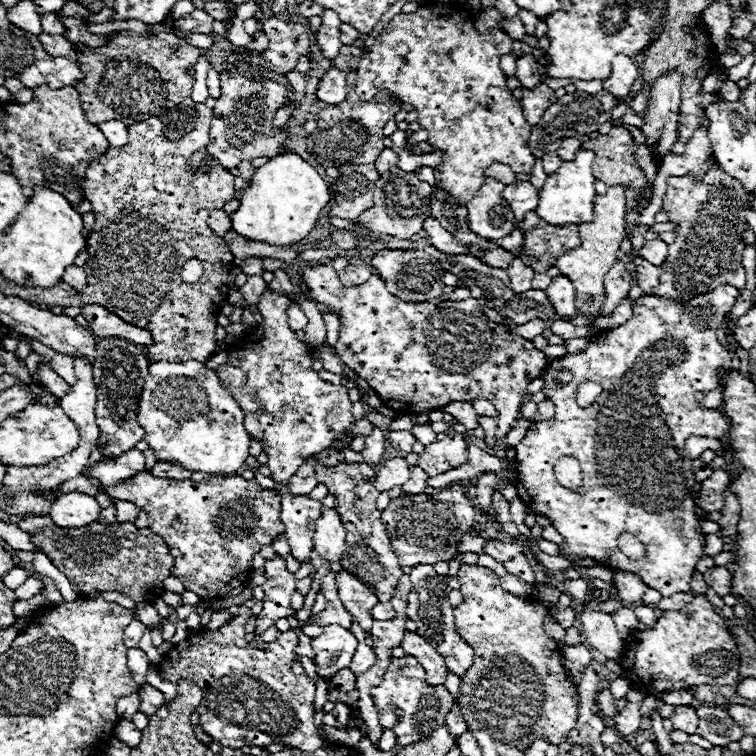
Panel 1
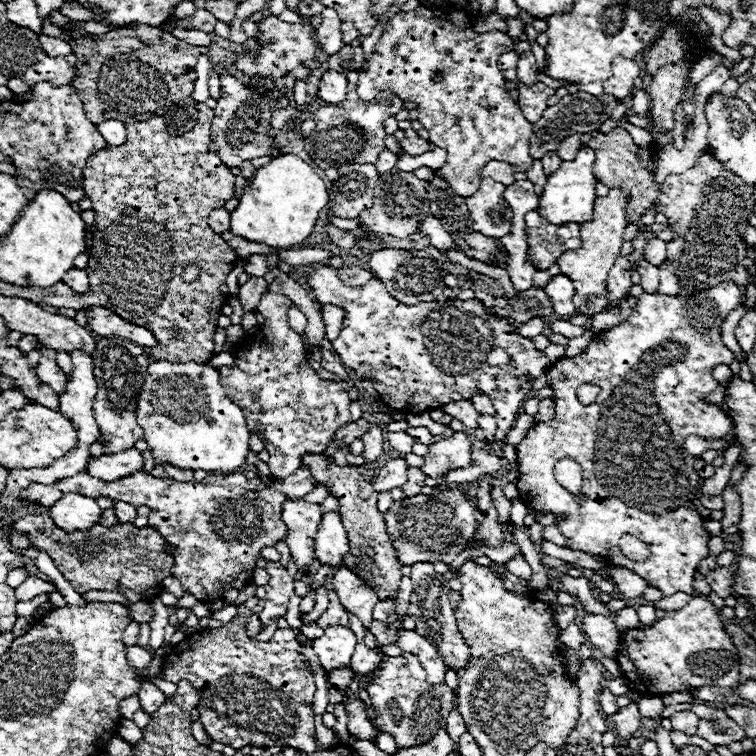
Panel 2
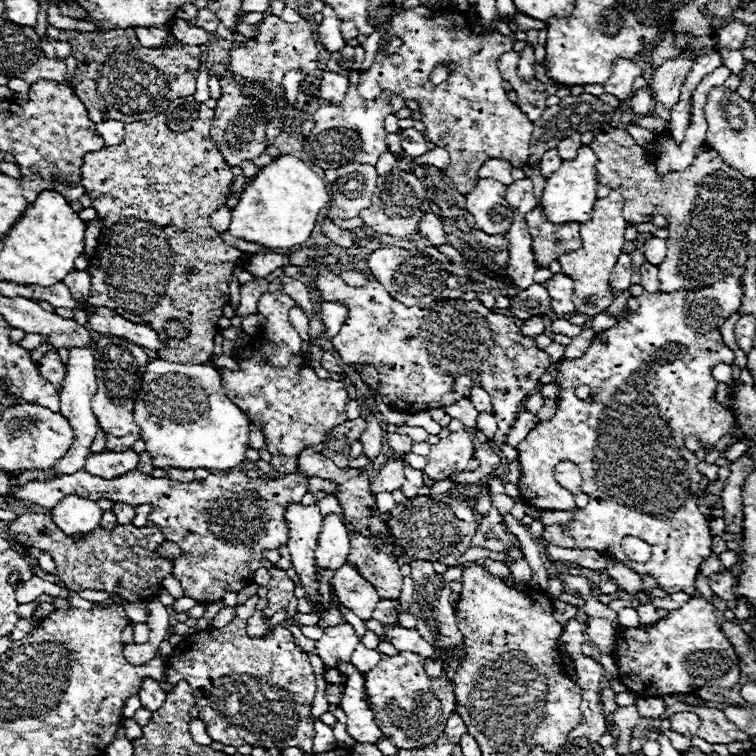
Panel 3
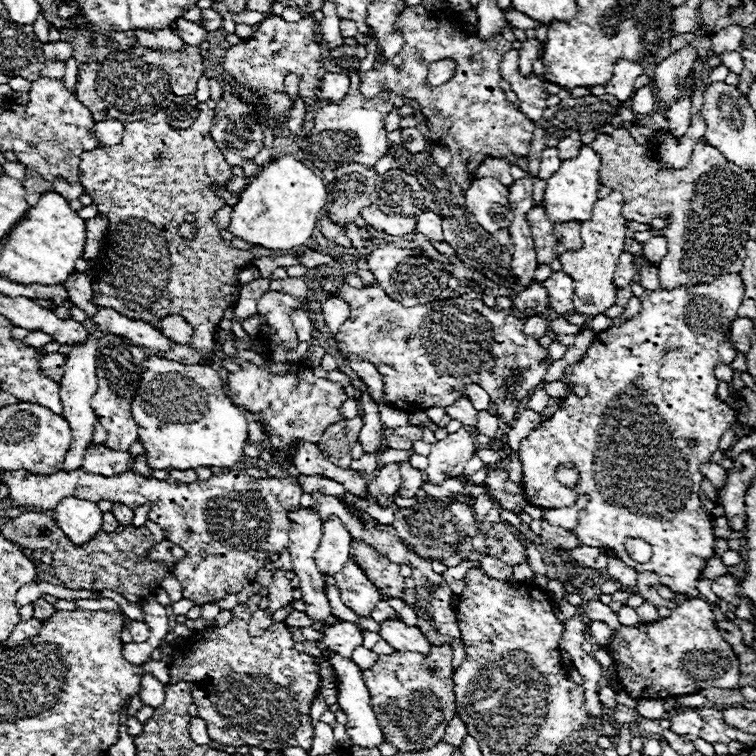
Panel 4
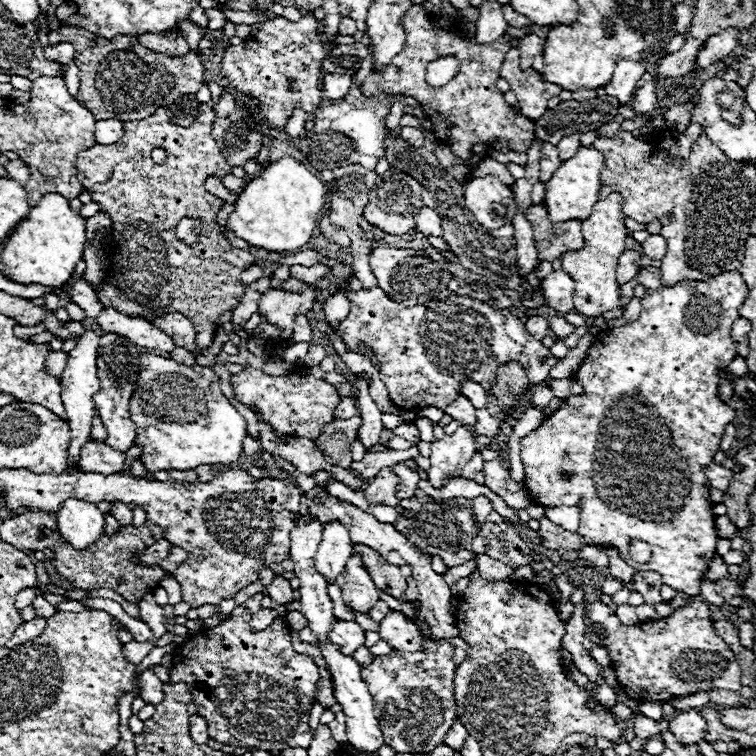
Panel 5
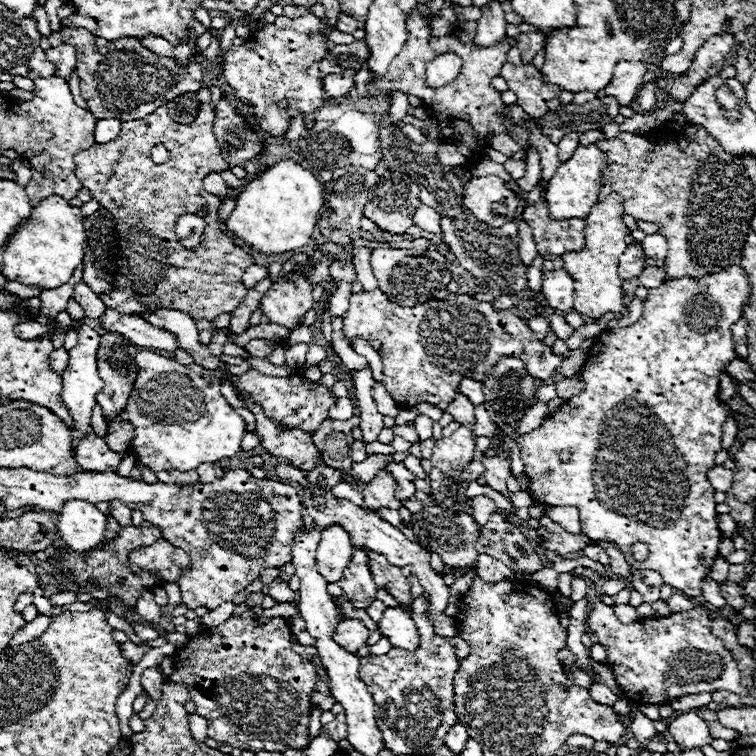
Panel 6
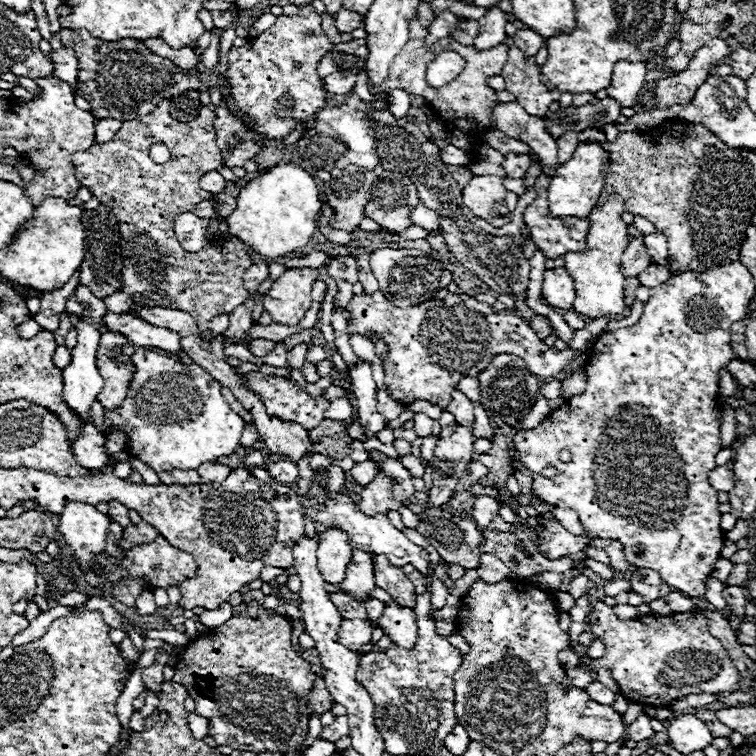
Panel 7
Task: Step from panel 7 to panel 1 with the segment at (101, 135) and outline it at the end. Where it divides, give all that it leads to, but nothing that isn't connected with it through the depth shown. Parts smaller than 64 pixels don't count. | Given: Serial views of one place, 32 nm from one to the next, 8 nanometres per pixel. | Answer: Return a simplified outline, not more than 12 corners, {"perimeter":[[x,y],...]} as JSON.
{"perimeter":[[120,120],[98,124],[112,146],[128,144],[128,126]]}

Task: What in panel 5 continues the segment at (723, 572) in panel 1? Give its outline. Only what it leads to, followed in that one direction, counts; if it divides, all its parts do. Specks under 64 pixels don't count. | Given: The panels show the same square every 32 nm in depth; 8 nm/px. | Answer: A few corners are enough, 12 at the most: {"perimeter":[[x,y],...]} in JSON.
{"perimeter":[[730,578],[714,582],[716,594],[728,604],[740,606],[740,584]]}

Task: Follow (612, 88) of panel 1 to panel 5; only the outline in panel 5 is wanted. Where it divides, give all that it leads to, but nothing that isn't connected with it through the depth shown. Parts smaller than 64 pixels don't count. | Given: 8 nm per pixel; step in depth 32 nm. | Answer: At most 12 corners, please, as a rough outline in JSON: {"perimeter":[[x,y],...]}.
{"perimeter":[[620,60],[606,94],[628,104],[646,72],[642,62]]}

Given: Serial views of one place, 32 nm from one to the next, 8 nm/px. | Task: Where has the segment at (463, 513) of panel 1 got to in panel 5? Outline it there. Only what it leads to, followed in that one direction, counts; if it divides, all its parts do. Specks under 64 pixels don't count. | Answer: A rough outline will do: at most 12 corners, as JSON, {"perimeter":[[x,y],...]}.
{"perimeter":[[430,500],[394,528],[448,568],[474,560],[470,508]]}

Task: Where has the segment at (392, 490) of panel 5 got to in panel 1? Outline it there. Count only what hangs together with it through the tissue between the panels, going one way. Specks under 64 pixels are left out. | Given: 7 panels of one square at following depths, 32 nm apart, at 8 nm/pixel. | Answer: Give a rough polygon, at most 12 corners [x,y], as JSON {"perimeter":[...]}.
{"perimeter":[[388,458],[374,480],[378,492],[410,478],[406,458]]}

